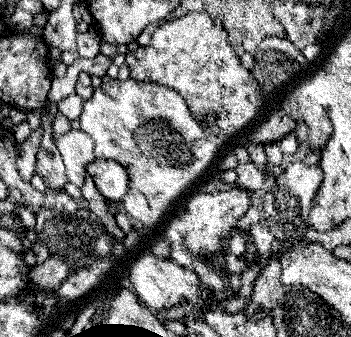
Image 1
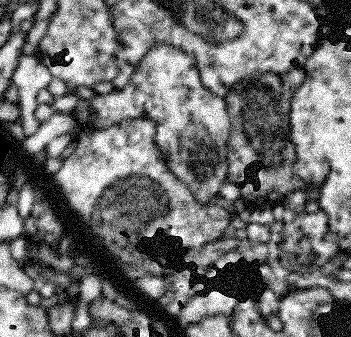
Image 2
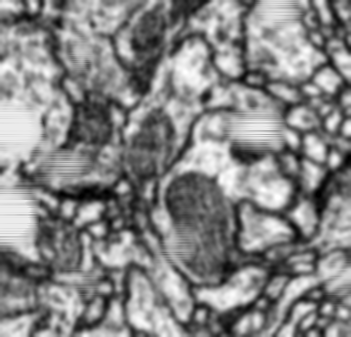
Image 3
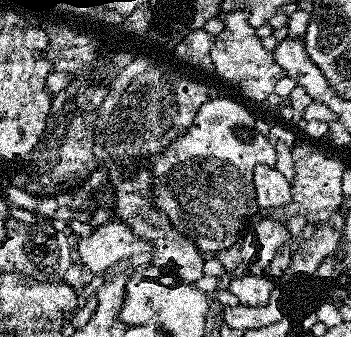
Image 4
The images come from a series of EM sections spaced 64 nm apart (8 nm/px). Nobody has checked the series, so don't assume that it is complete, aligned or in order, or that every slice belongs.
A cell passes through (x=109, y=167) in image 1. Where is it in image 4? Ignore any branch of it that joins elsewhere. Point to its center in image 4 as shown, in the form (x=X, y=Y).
(x=271, y=188)

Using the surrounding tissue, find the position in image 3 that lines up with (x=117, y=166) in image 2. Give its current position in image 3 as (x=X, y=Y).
(x=214, y=160)

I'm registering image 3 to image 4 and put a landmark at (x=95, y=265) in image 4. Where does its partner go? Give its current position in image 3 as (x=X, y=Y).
(x=105, y=269)

